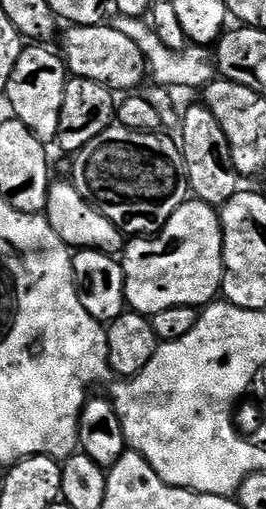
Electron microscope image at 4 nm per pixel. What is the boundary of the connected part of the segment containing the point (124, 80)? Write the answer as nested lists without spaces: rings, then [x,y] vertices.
[[[74,25],[62,32],[63,48],[61,54],[66,62],[67,70],[76,79],[97,81],[110,87],[116,93],[127,93],[134,83],[142,84],[145,79],[145,64],[138,42],[128,32],[119,31],[113,25],[97,27],[77,27]]]

